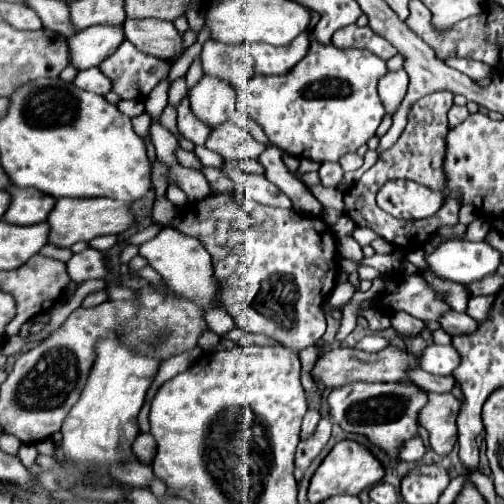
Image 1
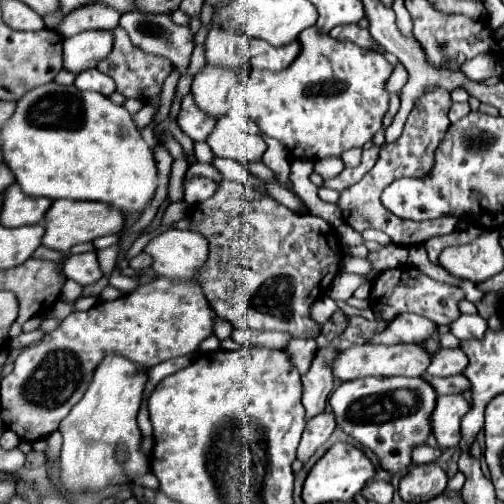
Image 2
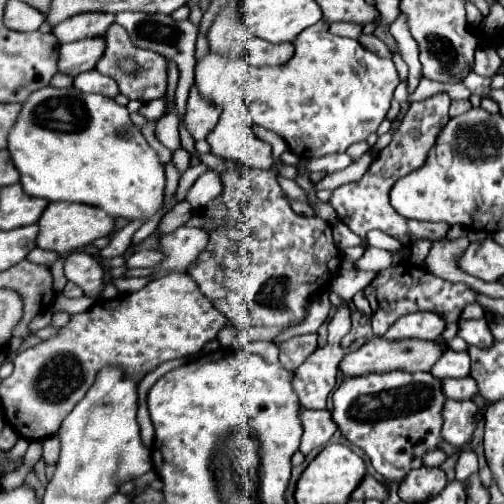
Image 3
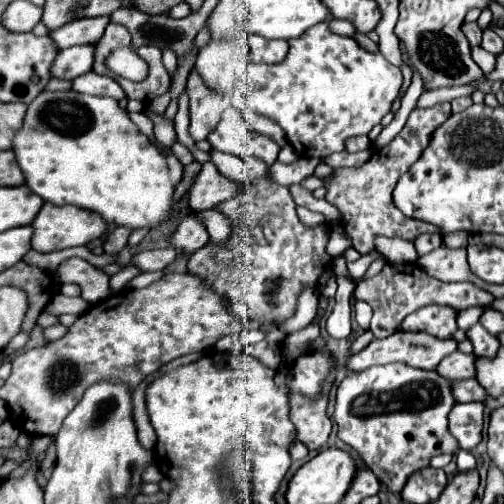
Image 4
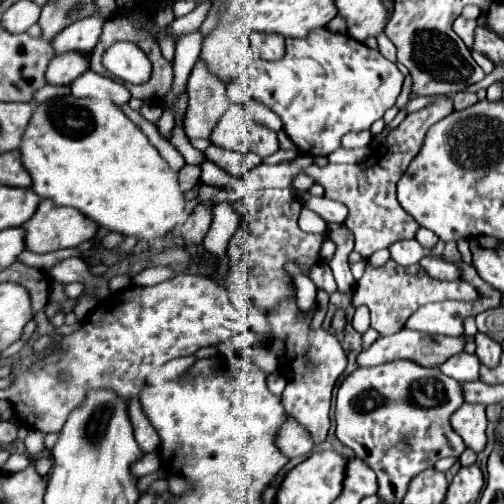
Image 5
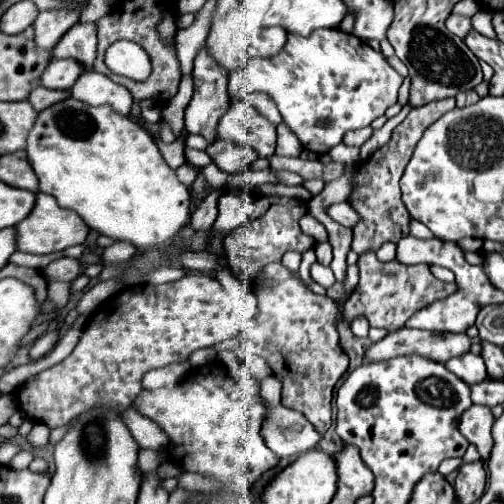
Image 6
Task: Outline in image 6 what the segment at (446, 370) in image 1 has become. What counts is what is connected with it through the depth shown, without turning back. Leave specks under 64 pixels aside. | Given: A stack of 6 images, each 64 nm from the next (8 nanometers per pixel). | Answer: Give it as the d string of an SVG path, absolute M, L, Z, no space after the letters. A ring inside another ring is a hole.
M468 352L464 356L456 356L456 358L448 360L446 364L448 364L448 370L456 372L456 376L460 376L470 386L484 382L488 376L484 360L472 352Z

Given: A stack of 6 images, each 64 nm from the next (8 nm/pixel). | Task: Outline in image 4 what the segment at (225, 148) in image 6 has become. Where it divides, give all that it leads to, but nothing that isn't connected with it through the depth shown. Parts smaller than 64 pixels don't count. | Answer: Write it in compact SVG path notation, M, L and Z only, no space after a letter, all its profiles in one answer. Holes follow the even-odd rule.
M210 150L210 160L216 164L216 168L220 168L220 172L224 176L228 176L236 182L242 182L244 192L242 192L242 196L226 200L224 204L216 206L220 212L224 212L226 216L232 218L232 236L228 238L228 242L224 246L206 244L204 248L200 248L196 254L190 256L188 270L192 274L200 276L208 284L208 288L218 292L226 300L238 300L240 304L244 304L244 306L230 306L230 308L246 324L264 322L264 320L276 324L276 320L280 320L280 316L292 316L294 314L296 300L298 300L298 294L302 292L302 288L304 286L316 286L316 280L322 274L322 270L330 268L332 258L324 250L326 242L330 238L330 232L326 226L306 228L300 224L298 214L296 214L296 204L290 196L290 190L284 186L270 184L264 178L268 166L260 158L258 160L254 160L254 158L246 160L240 156Z

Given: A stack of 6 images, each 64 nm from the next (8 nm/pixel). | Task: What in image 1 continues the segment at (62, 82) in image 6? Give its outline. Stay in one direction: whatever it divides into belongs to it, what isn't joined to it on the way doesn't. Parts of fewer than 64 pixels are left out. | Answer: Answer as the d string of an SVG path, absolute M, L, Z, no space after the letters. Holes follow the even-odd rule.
M92 26L84 32L78 32L68 38L68 52L70 64L76 70L88 70L98 66L104 58L116 52L116 44L124 40L122 28L108 28L108 26Z

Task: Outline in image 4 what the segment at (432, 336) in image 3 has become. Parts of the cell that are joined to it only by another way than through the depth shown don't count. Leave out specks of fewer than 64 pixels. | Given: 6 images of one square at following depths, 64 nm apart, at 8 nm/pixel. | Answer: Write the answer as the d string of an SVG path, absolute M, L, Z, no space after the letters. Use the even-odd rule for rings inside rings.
M424 306L420 312L412 312L410 316L404 318L404 324L400 330L410 330L410 332L428 332L438 338L450 338L456 330L456 318L460 310L450 308L450 306Z

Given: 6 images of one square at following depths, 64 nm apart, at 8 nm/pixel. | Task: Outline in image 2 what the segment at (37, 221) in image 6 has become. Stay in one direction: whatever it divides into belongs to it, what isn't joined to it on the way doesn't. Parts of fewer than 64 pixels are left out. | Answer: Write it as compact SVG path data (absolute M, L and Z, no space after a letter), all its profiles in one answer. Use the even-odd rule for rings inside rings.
M54 200L50 210L44 216L44 236L42 246L68 254L72 246L82 242L92 242L98 236L120 234L124 228L124 216L116 212L116 208L108 208L106 204L84 204L74 200Z

